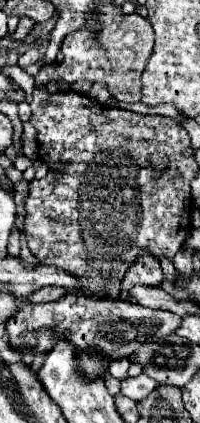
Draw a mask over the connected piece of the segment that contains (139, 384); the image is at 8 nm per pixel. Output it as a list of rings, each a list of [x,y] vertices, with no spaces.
[[[138,375],[138,377],[124,377],[120,381],[120,391],[126,395],[126,397],[132,397],[134,401],[140,401],[144,399],[154,387],[158,387],[156,381],[152,381],[148,375]]]

